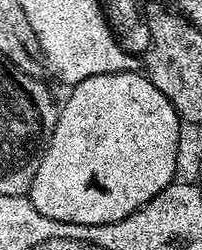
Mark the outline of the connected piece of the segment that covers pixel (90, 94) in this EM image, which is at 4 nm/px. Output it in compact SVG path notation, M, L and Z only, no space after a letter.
M130 71L128 73L104 73L103 75L91 75L83 79L78 85L68 90L69 98L65 105L60 106L55 123L55 131L51 135L48 147L45 148L43 159L39 163L39 171L35 171L35 179L28 191L28 199L39 211L39 215L47 215L47 219L59 219L63 223L75 223L76 225L106 225L115 223L119 219L127 219L137 209L142 209L148 201L155 199L159 191L163 191L178 176L177 173L177 148L181 145L181 129L183 122L180 115L171 107L167 95L159 91L150 83L149 78L141 71Z

